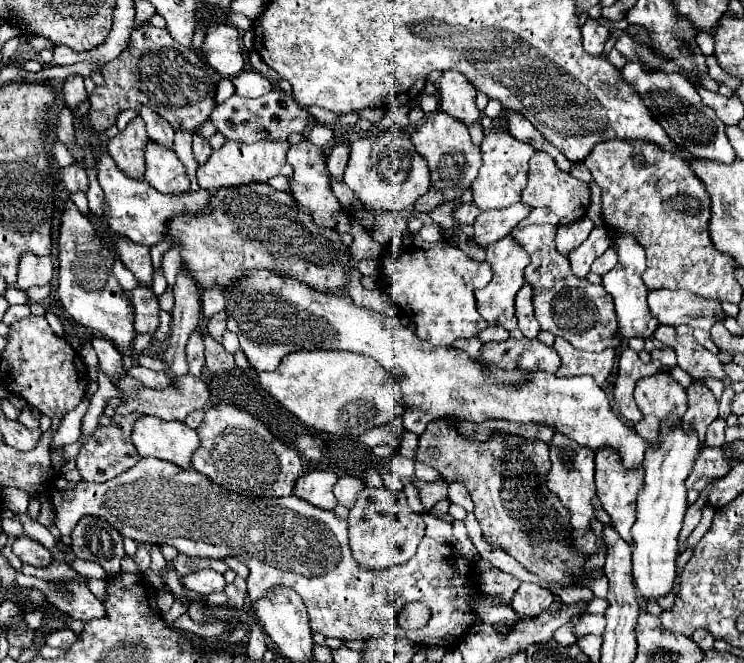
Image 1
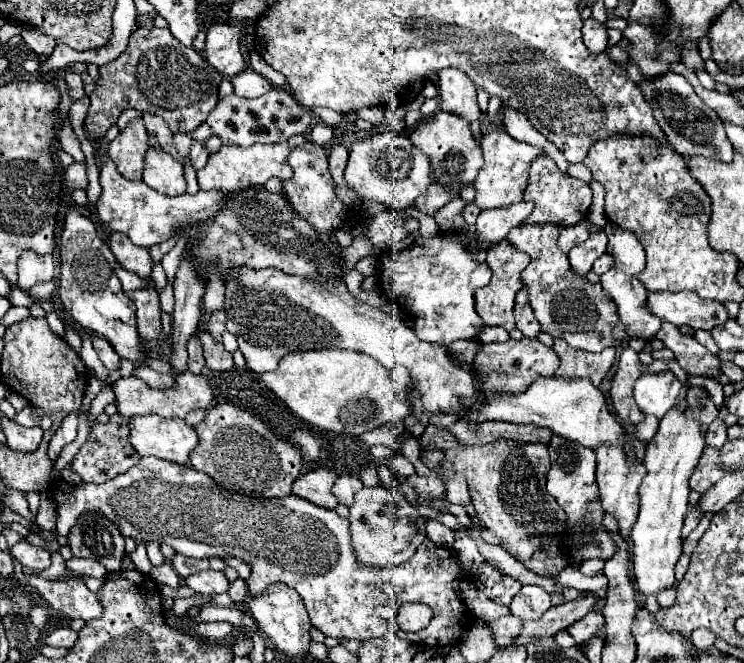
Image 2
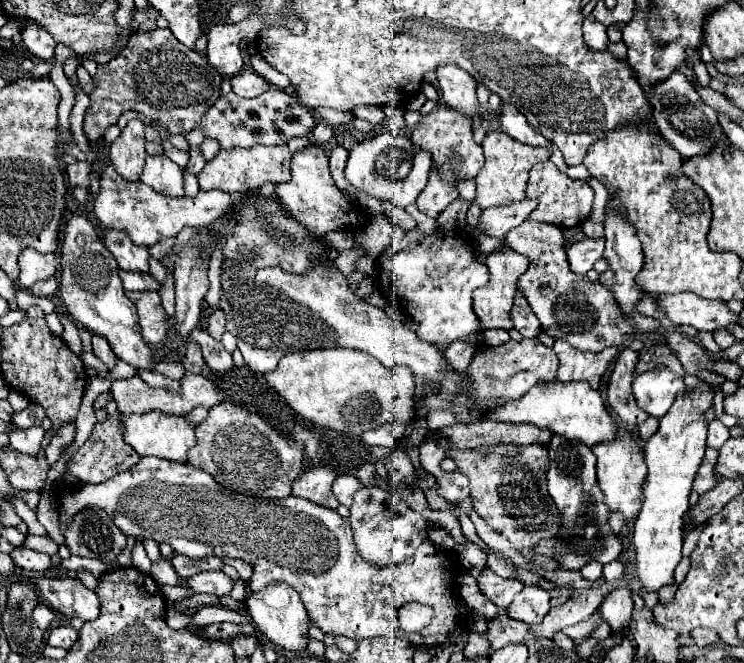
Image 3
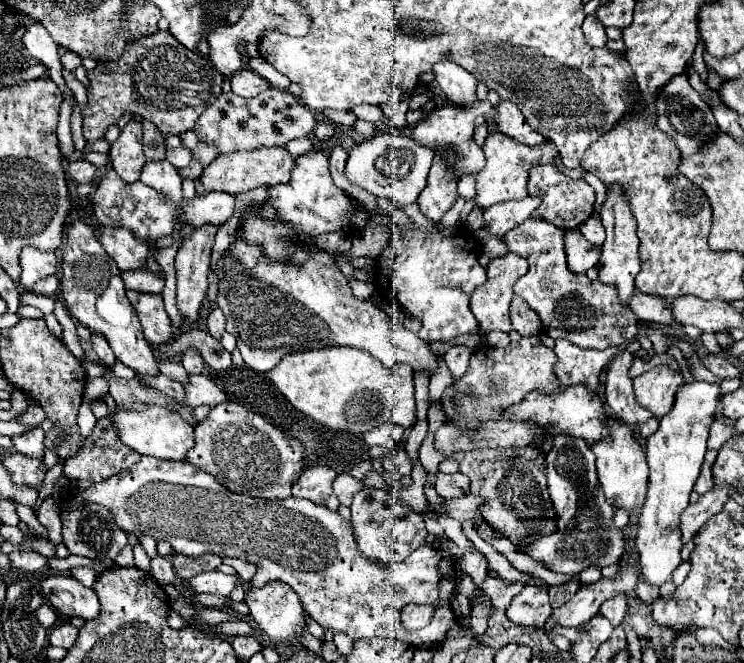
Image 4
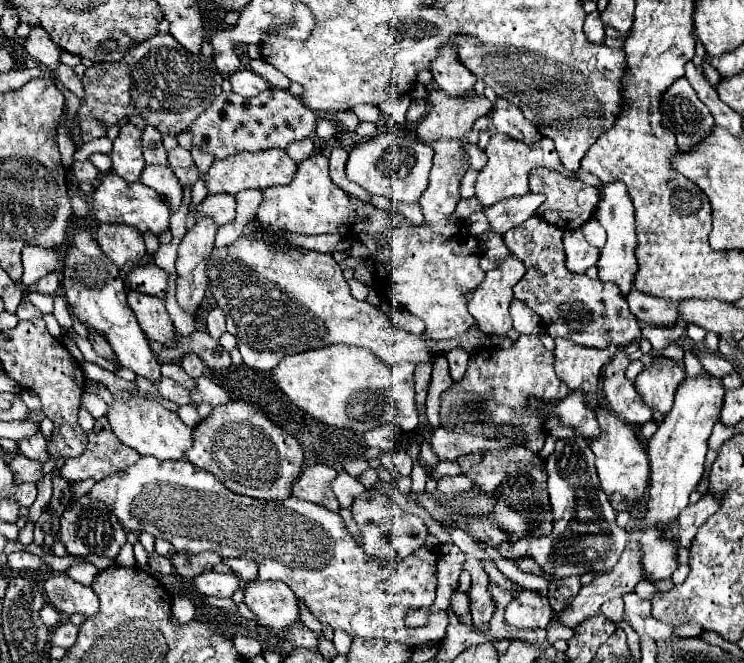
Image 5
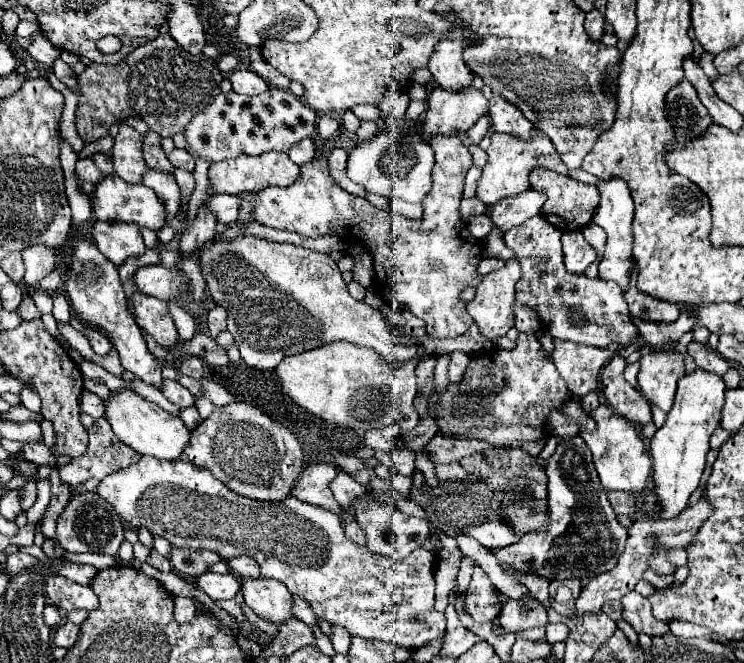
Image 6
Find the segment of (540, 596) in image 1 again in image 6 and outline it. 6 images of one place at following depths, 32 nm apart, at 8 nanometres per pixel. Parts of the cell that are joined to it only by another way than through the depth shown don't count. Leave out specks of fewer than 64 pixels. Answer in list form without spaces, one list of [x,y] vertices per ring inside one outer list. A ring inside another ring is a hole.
[[[508,600],[498,616],[498,626],[506,632],[506,634],[516,634],[528,628],[540,628],[546,626],[548,622],[548,614],[544,610],[544,606],[536,600]]]

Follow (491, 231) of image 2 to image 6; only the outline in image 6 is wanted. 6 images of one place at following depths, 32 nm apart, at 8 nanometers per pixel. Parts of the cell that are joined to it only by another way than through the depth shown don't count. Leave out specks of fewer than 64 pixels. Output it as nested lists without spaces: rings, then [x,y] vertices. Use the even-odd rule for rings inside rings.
[[[526,190],[516,196],[508,196],[504,200],[498,200],[494,210],[490,212],[490,218],[496,228],[502,232],[526,222],[532,216],[540,214],[540,208],[546,201],[546,195],[536,190]]]

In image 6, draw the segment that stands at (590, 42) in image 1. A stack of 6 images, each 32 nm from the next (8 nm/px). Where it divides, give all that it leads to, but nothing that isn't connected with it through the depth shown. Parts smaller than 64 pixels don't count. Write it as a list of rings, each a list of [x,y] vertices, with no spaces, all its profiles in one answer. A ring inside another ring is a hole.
[[[592,10],[586,14],[586,24],[584,24],[586,32],[590,34],[590,38],[600,40],[604,34],[604,16],[598,10]]]

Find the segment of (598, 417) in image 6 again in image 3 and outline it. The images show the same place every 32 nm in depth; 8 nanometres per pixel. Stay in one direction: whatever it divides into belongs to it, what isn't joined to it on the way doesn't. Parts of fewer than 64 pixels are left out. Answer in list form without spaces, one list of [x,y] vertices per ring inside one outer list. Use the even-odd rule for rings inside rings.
[[[620,426],[620,432],[616,434],[616,440],[612,440],[612,444],[598,444],[596,448],[592,448],[592,452],[598,456],[598,484],[604,492],[604,502],[612,512],[622,512],[626,516],[626,522],[632,522],[640,512],[642,484],[644,476],[648,474],[644,464],[644,450],[638,442],[634,442],[630,432]]]

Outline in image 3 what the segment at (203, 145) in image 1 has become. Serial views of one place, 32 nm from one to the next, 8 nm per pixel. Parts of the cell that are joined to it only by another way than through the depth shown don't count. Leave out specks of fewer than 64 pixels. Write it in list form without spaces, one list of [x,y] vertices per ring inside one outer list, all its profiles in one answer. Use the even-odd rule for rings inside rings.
[[[194,146],[194,148],[190,148],[190,162],[188,162],[188,172],[192,172],[194,176],[198,176],[200,172],[202,172],[202,168],[204,168],[204,158],[202,158],[202,154],[200,154],[200,150],[198,150],[198,146]]]

